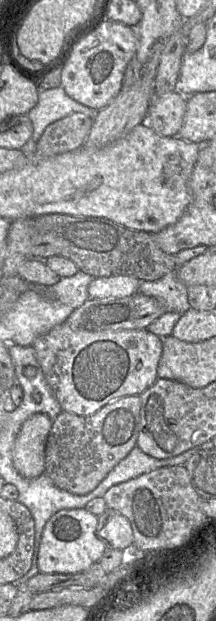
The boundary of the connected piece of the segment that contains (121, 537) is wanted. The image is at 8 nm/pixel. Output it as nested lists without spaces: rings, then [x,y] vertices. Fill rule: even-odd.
[[[108,508],[98,516],[97,536],[106,549],[124,550],[134,541],[130,521],[118,511]]]

